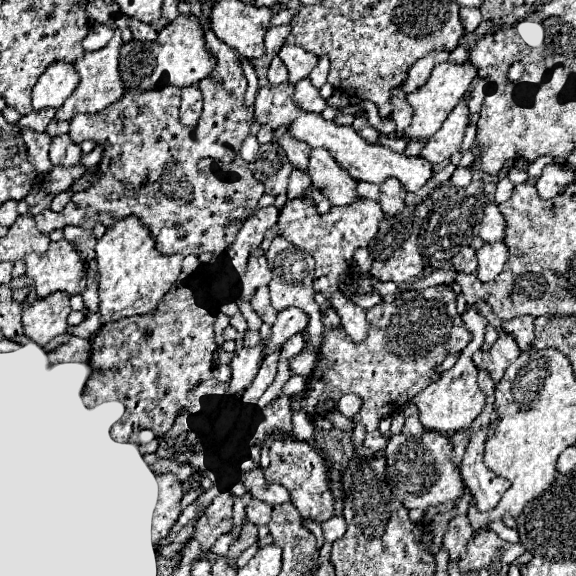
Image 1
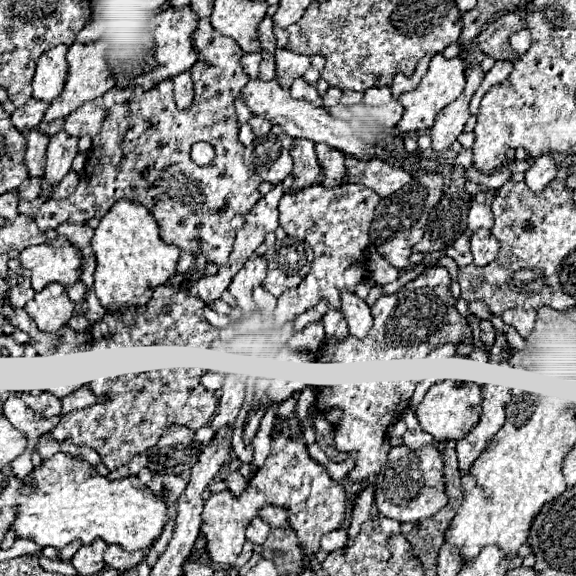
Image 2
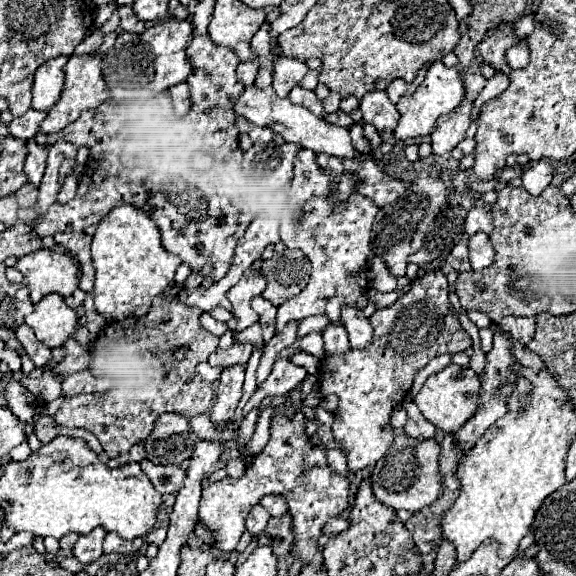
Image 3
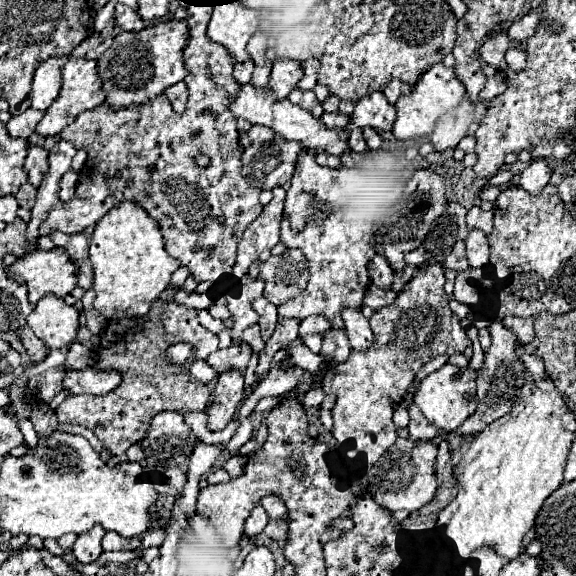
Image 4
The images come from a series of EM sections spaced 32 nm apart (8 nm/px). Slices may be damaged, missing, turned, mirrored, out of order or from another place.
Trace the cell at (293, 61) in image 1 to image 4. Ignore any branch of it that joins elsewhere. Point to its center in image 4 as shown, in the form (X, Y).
(286, 74)

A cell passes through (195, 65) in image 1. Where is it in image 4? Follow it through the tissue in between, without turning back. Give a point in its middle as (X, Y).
(139, 66)

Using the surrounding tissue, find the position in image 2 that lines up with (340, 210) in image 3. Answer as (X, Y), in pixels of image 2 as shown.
(340, 198)

